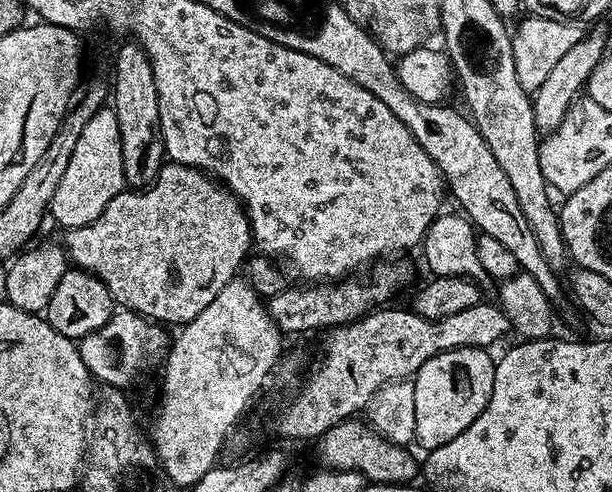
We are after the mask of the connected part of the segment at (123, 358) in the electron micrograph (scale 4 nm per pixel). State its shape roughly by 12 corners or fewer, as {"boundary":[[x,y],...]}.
{"boundary":[[118,310],[77,341],[99,385],[126,390],[172,343],[161,323]]}

